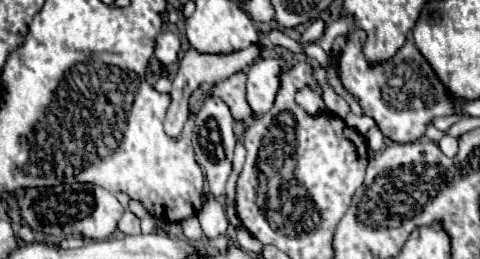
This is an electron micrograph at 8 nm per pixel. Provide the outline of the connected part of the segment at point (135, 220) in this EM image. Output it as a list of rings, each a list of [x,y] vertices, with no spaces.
[[[125,211],[125,215],[123,215],[121,221],[119,221],[119,231],[121,231],[123,235],[137,235],[137,233],[141,233],[139,217],[133,215],[131,211]]]

